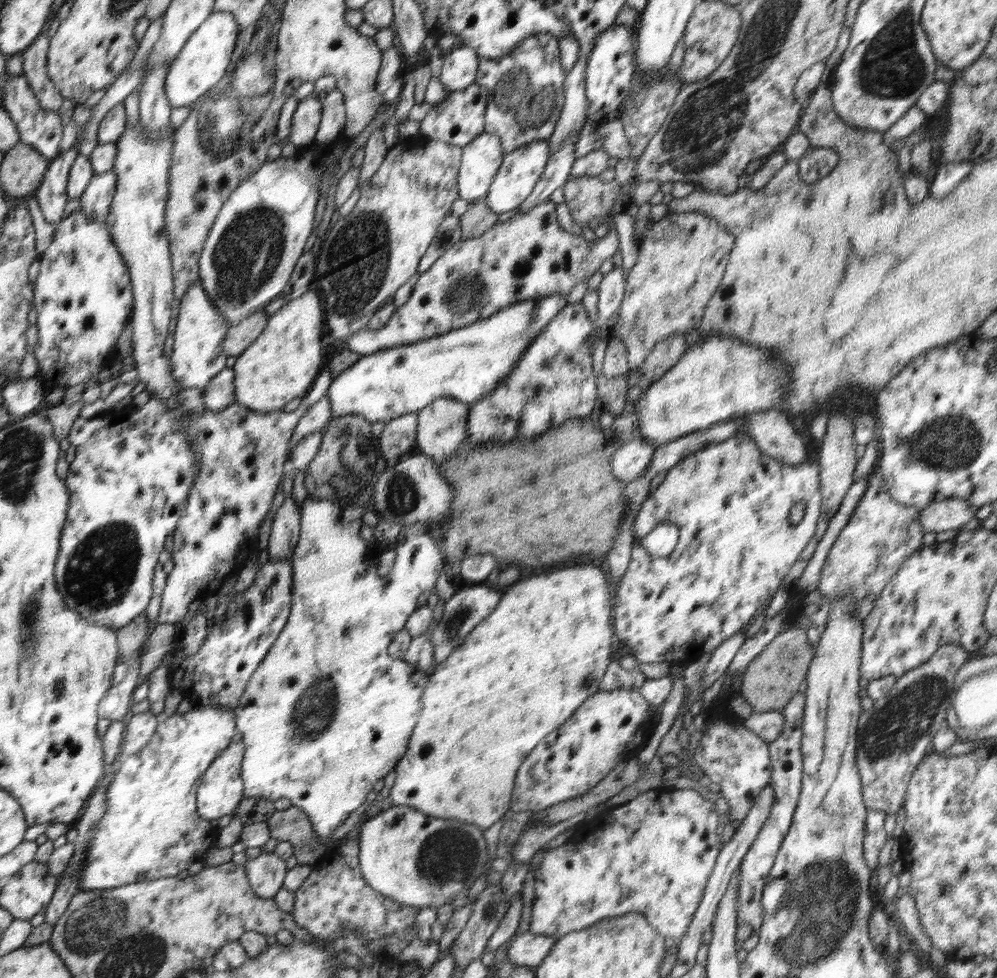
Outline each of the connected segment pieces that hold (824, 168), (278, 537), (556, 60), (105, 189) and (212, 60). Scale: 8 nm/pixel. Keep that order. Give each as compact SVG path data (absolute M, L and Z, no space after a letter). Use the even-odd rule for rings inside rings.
M809 148L798 162L801 181L810 184L830 173L838 163L838 156L829 149Z
M286 497L273 518L269 536L269 560L281 560L291 556L299 541L301 507L294 497Z
M542 31L518 43L511 53L502 58L482 58L477 68L475 83L486 90L486 113L484 132L500 138L502 154L506 155L530 142L542 142L553 133L564 105L565 70L561 65L558 38Z
M114 170L96 175L79 198L78 212L92 222L103 224L110 210L110 203L116 190L116 181Z
M213 12L196 30L167 70L164 90L171 108L192 106L226 74L239 34L240 25L231 12Z

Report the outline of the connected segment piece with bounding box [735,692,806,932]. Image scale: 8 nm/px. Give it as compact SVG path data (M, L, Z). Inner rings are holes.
M796 693L781 711L784 715L784 728L772 742L769 742L769 759L771 764L771 786L774 801L764 826L757 834L747 854L740 864L739 883L737 888L737 921L739 924L749 924L755 932L759 930L763 921L761 907L762 889L766 884L768 875L775 858L778 856L782 841L792 824L793 814L798 804L803 777L803 754L801 753L801 738L803 735L802 718L806 704L804 693Z

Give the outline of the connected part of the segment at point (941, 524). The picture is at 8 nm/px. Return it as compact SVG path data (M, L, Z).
M964 499L934 501L921 510L920 522L926 533L960 529L976 516L977 509Z

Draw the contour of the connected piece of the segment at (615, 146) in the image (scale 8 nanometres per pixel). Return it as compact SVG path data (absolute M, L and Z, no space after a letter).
M611 115L598 124L598 139L602 140L601 148L609 157L619 160L630 157L631 146L617 115Z

